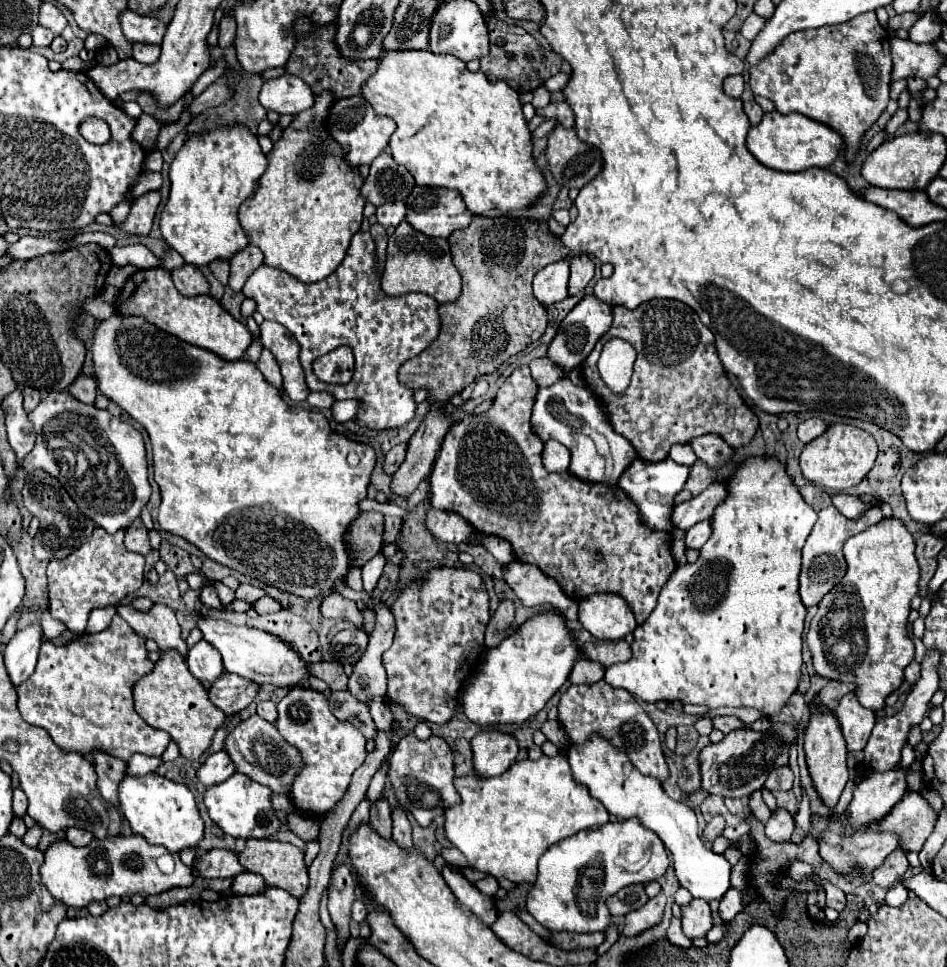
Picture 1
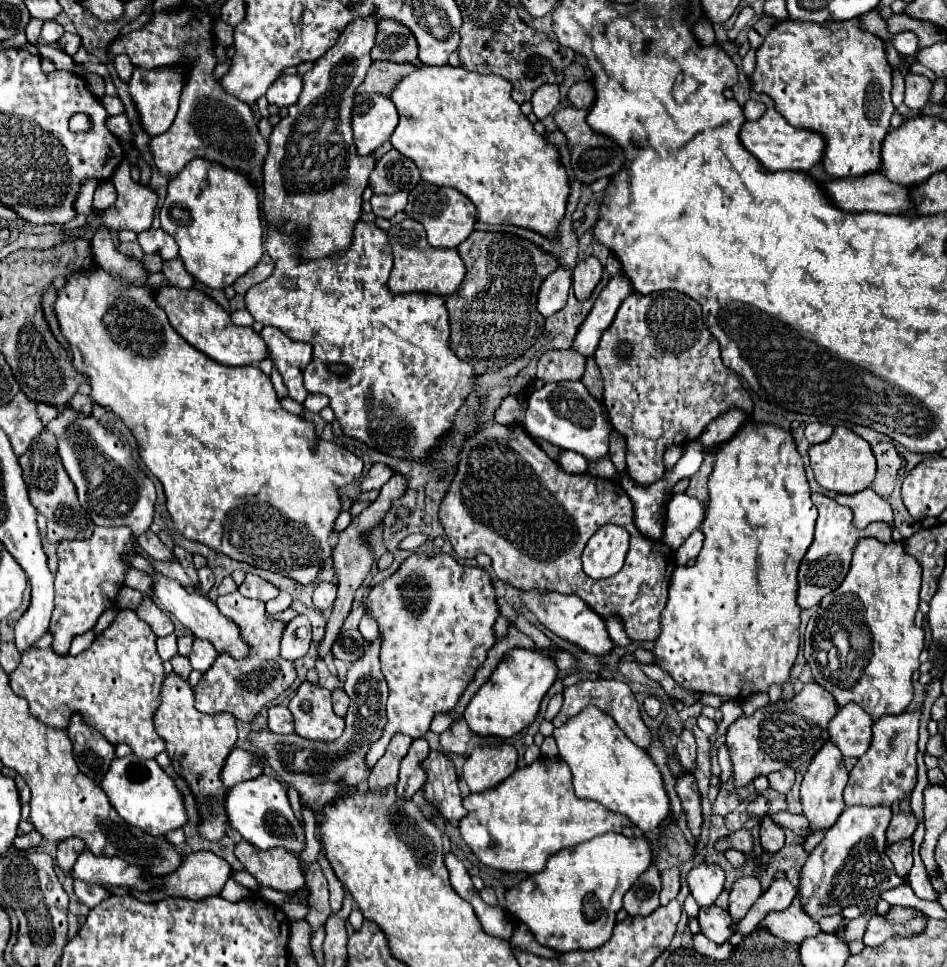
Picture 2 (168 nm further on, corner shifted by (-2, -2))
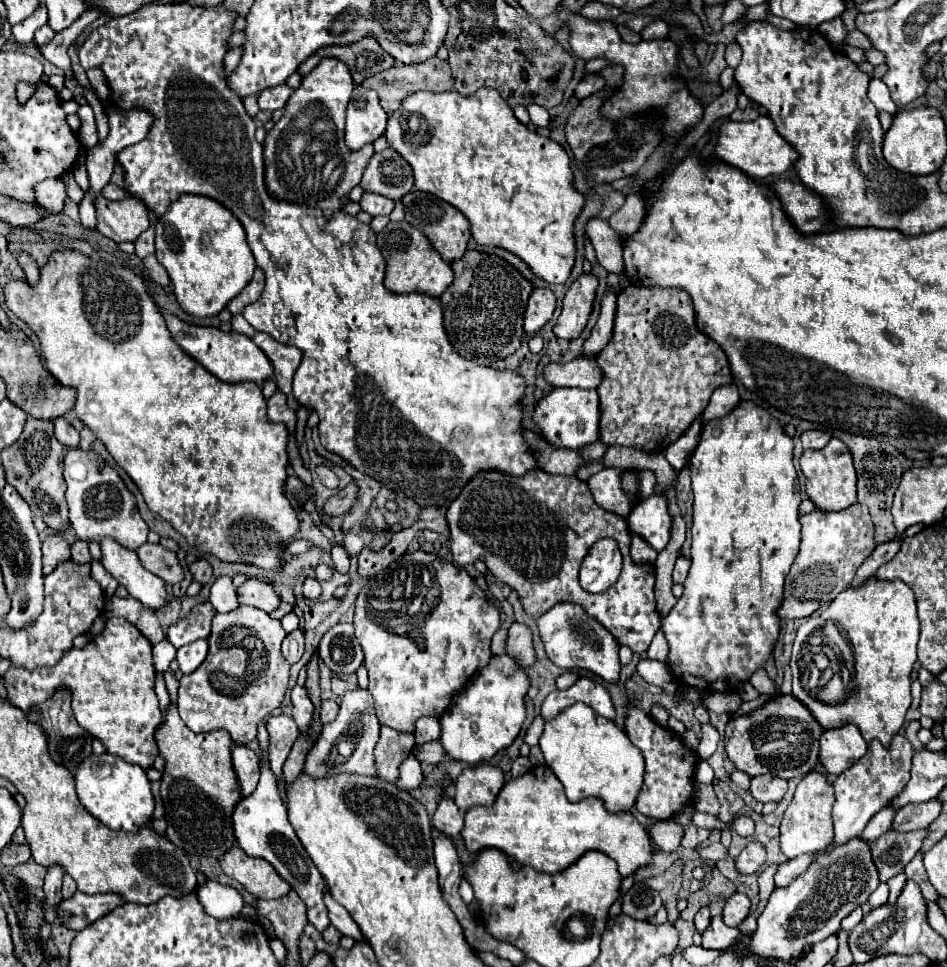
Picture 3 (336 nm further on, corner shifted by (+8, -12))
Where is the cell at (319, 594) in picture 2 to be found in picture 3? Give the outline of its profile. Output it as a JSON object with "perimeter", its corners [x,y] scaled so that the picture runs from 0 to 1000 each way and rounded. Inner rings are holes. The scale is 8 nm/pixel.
{"perimeter":[[[323,599],[321,601],[321,605],[319,605],[319,613],[321,613],[321,617],[323,619],[327,619],[327,622],[332,622],[332,619],[336,619],[338,617],[338,613],[340,613],[340,609],[338,609],[338,603],[334,601],[334,599]]]}

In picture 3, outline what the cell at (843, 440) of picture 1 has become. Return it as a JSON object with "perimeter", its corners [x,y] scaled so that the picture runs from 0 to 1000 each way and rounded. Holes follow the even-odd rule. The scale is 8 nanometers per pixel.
{"perimeter":[[[883,452],[870,464],[849,466],[845,473],[845,483],[851,493],[851,510],[868,528],[889,528],[904,518],[904,487],[898,464]]]}

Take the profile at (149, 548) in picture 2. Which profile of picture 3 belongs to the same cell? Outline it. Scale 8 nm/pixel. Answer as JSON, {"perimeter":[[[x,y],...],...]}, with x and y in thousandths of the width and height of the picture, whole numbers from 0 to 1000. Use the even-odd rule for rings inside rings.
{"perimeter":[[[152,562],[150,566],[146,566],[146,578],[150,580],[150,584],[161,590],[163,595],[167,595],[169,599],[173,599],[175,603],[188,603],[192,601],[192,586],[186,578],[186,572],[175,570],[169,564],[161,564],[161,562]]]}

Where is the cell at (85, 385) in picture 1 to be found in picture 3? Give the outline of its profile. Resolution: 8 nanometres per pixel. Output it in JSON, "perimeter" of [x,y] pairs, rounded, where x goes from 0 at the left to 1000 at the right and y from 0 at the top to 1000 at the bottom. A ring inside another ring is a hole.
{"perimeter":[[[61,431],[57,435],[57,450],[65,460],[74,460],[74,462],[80,462],[82,454],[84,454],[82,446],[68,431]]]}

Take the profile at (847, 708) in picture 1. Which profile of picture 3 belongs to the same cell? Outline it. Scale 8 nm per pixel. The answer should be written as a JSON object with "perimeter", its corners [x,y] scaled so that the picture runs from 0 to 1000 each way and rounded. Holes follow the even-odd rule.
{"perimeter":[[[895,748],[893,752],[870,756],[866,762],[866,789],[874,799],[887,801],[914,779],[914,766],[906,752]]]}

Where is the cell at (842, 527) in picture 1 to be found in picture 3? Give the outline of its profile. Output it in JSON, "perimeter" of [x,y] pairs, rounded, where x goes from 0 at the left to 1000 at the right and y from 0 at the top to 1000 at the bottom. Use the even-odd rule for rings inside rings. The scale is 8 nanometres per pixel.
{"perimeter":[[[902,520],[885,531],[860,528],[845,535],[847,562],[845,572],[836,582],[836,588],[828,605],[828,622],[822,630],[826,640],[851,640],[866,628],[872,628],[885,613],[898,607],[904,588],[925,568],[923,541],[917,524]]]}

